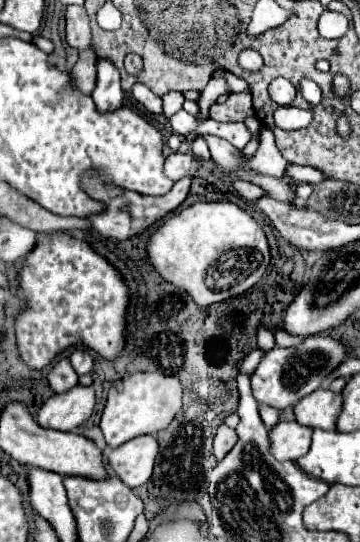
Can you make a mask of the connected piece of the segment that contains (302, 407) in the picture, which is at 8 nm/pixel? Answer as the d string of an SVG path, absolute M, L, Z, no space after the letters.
M321 388L305 396L295 406L295 420L309 428L335 430L335 422L341 408L343 408L343 396L339 392Z

